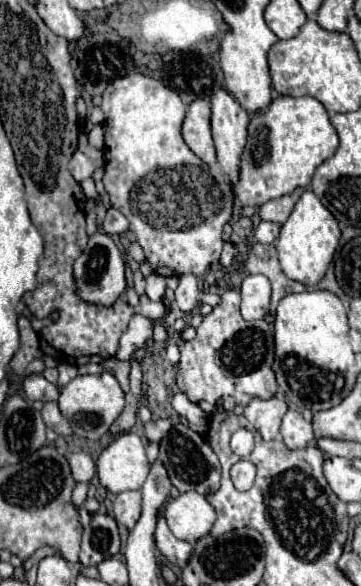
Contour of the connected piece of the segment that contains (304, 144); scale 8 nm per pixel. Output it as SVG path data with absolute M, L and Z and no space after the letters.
M280 95L268 105L266 111L254 113L248 123L248 141L240 155L240 173L238 173L238 181L234 185L234 195L240 199L242 205L260 207L270 199L292 193L296 187L306 187L310 183L316 167L320 163L324 163L326 159L330 159L336 153L336 149L338 149L338 135L336 135L334 127L330 125L324 105L318 99L314 99L314 97L294 99L288 95Z

